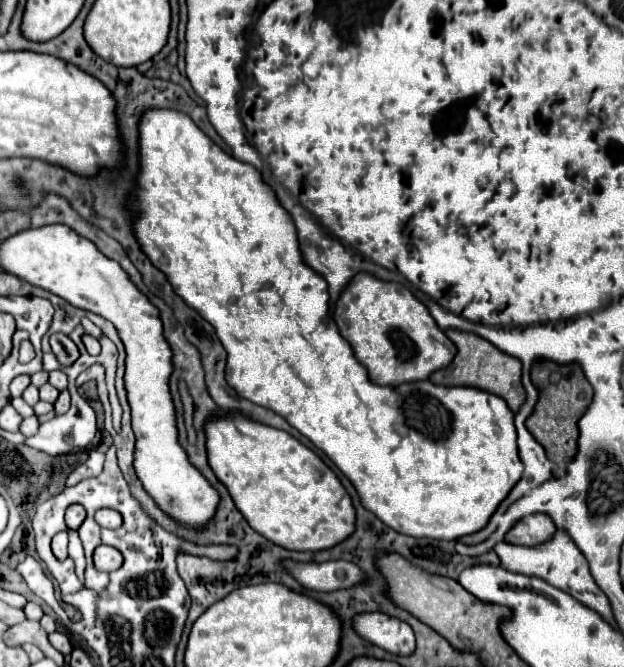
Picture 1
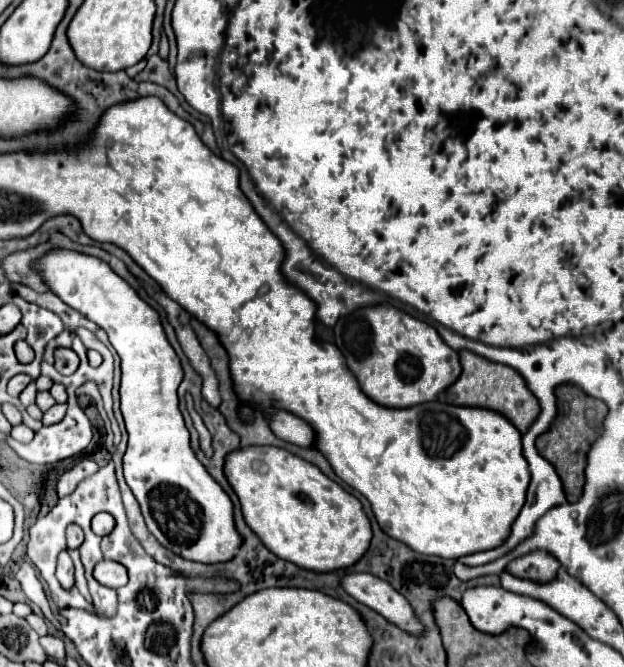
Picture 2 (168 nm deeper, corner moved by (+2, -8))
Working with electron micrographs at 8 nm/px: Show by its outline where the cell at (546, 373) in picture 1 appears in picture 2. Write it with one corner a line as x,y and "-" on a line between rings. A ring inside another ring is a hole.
574,384
558,386
556,396
558,396
558,416
556,416
552,428
536,440
536,448
546,460
552,462
558,476
562,476
562,484
564,484
568,502
576,502
582,496
582,488
586,482
584,470
586,470
588,450
596,442
596,438
602,434
602,422
606,418
608,408
602,400
590,398
588,394
582,392
582,388
578,388
-
576,450
578,450
578,464
576,464

